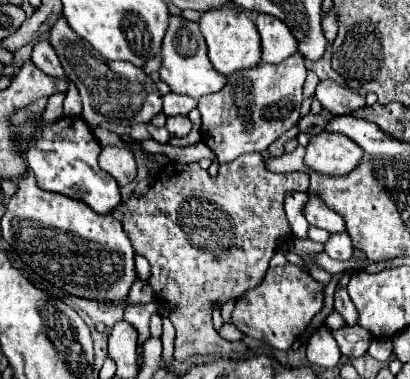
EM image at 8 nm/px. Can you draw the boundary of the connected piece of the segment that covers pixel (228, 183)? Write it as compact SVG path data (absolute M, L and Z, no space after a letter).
M248 153L248 155L242 155L240 159L234 159L232 163L224 163L220 165L220 171L216 177L212 177L208 171L204 171L198 163L188 163L188 165L182 165L182 163L168 163L160 169L160 173L156 175L156 181L152 183L152 187L146 191L144 197L136 199L136 197L130 197L126 203L122 203L118 209L124 213L124 231L128 235L128 239L132 241L134 245L134 251L138 255L144 255L150 263L150 279L148 279L148 285L154 289L156 293L156 299L160 303L166 303L168 309L170 309L170 321L176 329L176 349L174 349L174 359L178 361L186 361L190 359L192 355L200 357L200 355L222 355L222 357L228 357L232 353L246 353L248 347L244 343L230 343L226 339L222 339L214 327L212 327L212 311L214 307L218 305L222 309L224 303L228 301L236 301L240 299L240 295L246 295L248 289L252 287L258 287L262 281L264 281L264 275L268 271L268 263L270 259L274 257L280 241L288 241L292 237L290 233L290 225L286 221L286 213L284 213L284 195L288 191L302 191L302 193L308 193L308 185L310 185L310 175L308 173L272 173L268 167L266 167L266 159L260 155L260 153Z

